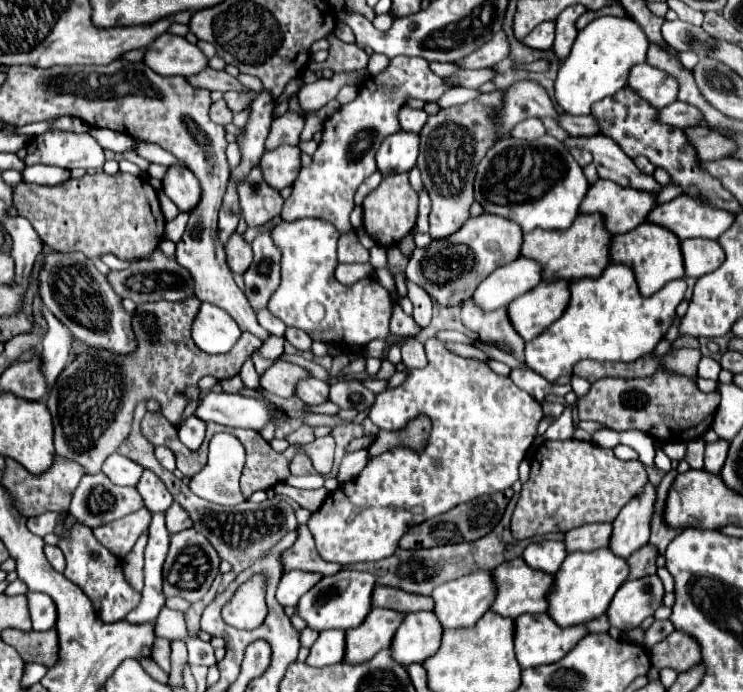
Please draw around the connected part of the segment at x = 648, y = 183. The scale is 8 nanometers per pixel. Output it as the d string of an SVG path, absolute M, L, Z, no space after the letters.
M569 136L563 144L567 148L579 148L579 150L591 152L593 164L597 166L599 176L605 180L613 180L621 186L631 186L635 190L643 190L643 192L651 192L651 194L659 194L663 190L663 186L653 176L639 172L635 162L629 156L625 156L623 150L611 138Z

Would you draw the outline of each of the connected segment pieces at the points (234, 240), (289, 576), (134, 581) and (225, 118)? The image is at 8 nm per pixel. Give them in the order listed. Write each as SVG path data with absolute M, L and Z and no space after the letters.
M233 232L229 242L225 244L225 254L227 254L227 264L231 272L239 272L239 274L243 274L253 260L251 244L237 232Z
M291 570L287 574L283 574L279 586L277 586L277 602L287 608L287 606L297 606L299 598L311 590L323 576L315 574L315 572L301 572L301 570Z
M148 529L143 532L133 549L123 559L123 571L127 582L141 592L144 587L144 549L148 541Z
M219 100L211 106L211 120L215 124L223 124L223 126L231 124L233 122L233 112L231 112L231 108L227 108L227 104L223 100Z

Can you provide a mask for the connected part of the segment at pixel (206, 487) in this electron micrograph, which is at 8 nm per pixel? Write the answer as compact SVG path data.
M217 433L209 443L209 462L205 464L205 468L201 472L197 472L189 480L189 488L191 488L191 492L195 492L197 496L201 496L207 502L215 502L221 506L239 504L239 502L243 502L243 496L239 492L239 478L241 478L243 464L245 464L245 448L241 446L241 442L231 434Z

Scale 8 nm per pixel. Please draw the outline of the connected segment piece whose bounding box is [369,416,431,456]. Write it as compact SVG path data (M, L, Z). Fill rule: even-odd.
M417 416L401 430L393 430L393 432L379 430L377 440L369 448L369 454L377 456L389 448L409 448L415 452L423 452L429 434L431 434L429 416Z

